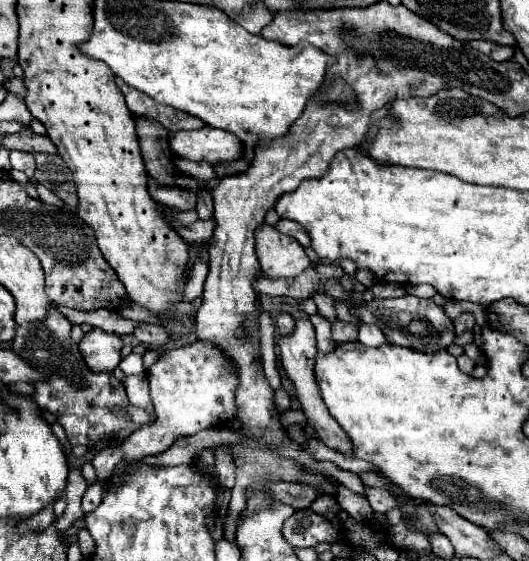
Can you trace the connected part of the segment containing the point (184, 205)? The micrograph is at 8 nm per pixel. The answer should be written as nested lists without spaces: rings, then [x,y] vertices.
[[[152,180],[148,184],[148,188],[152,192],[152,198],[160,204],[166,204],[176,210],[194,210],[196,208],[196,198],[190,198],[188,190],[184,190],[184,188],[168,190],[164,186],[156,186],[156,182],[152,182]]]

